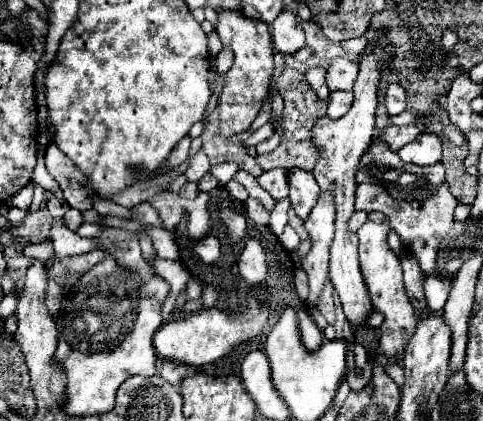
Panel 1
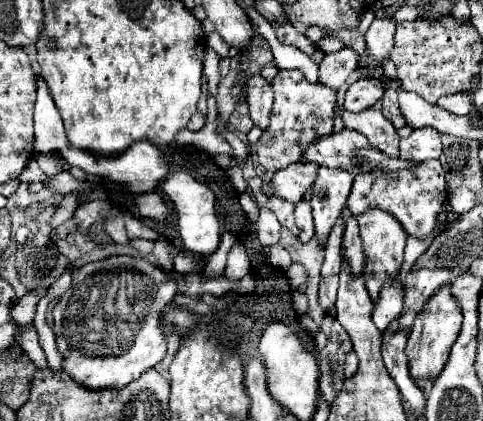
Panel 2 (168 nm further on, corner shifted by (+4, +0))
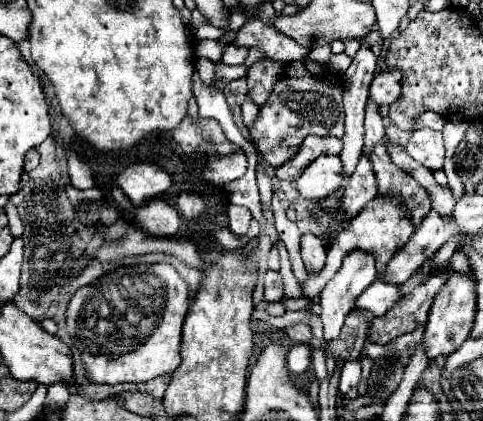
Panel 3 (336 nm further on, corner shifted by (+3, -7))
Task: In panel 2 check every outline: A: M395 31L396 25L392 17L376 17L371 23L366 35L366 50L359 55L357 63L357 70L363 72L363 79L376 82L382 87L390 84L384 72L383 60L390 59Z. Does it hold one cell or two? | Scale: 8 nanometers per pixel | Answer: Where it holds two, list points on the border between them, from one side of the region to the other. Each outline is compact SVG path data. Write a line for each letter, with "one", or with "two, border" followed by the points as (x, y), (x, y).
A: one

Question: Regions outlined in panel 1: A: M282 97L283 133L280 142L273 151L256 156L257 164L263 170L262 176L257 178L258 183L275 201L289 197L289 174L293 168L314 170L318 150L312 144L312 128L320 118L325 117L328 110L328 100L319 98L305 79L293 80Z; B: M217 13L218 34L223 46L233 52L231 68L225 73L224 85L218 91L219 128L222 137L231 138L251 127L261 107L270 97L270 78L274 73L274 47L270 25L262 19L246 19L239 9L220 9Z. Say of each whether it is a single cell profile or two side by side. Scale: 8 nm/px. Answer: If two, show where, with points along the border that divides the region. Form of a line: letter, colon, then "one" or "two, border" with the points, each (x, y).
A: two, border (290, 170), (281, 166), (263, 171)
B: one

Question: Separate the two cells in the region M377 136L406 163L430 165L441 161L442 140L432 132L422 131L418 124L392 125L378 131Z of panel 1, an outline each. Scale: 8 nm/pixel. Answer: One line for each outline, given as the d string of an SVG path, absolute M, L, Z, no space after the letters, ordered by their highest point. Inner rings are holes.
M409 124L404 126L389 126L383 131L378 131L378 137L381 140L384 140L384 143L391 148L394 152L399 151L402 147L405 147L405 144L413 142L420 136L420 127L418 124Z
M420 131L413 142L397 151L401 160L418 165L437 164L442 158L442 140L429 131Z

